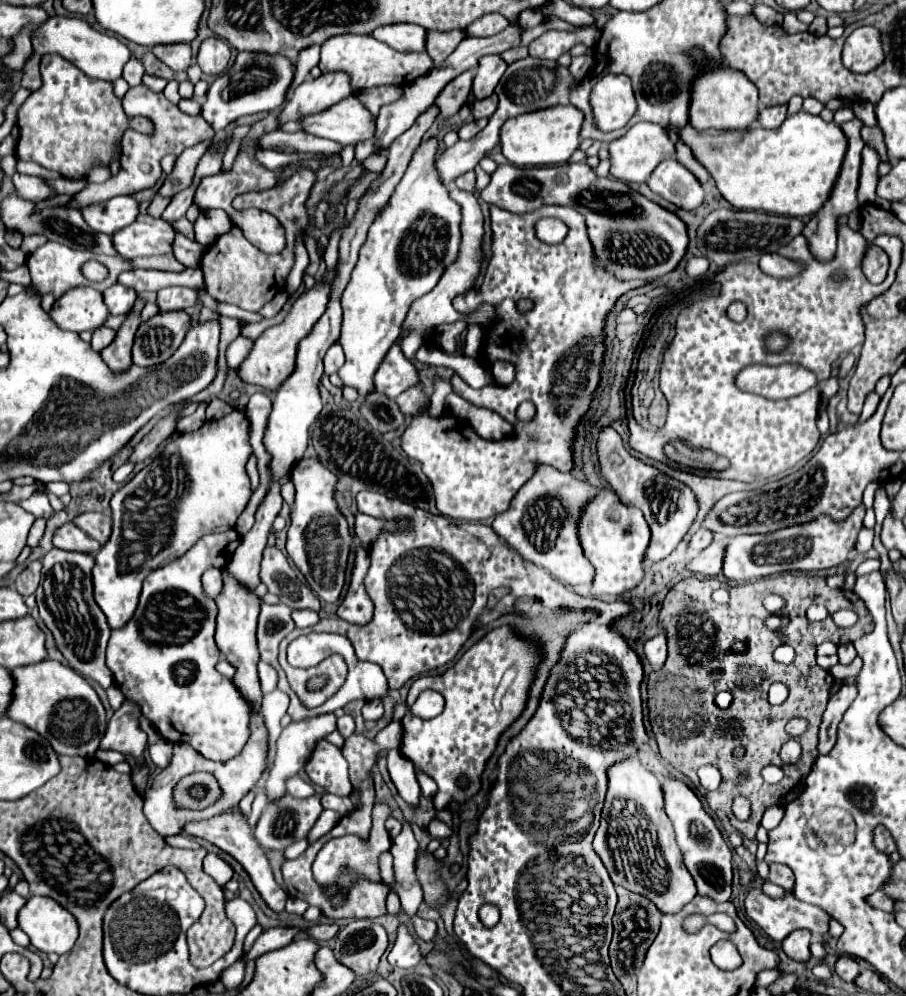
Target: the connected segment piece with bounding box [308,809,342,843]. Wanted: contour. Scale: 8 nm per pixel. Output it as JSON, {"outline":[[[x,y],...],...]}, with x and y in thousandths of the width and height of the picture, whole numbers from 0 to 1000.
{"outline":[[[358,812],[355,814],[355,818],[351,820],[351,824],[349,824],[349,828],[347,828],[347,832],[344,832],[344,836],[340,836],[340,842],[342,842],[342,846],[347,846],[351,840],[355,840],[355,838],[360,838],[369,828],[371,828],[371,824],[375,824],[375,816],[373,814],[366,814],[366,812]]]}

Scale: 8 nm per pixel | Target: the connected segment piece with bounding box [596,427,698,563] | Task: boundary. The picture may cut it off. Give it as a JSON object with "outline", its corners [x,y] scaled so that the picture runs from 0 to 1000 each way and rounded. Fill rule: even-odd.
{"outline":[[[675,429],[662,431],[660,443],[658,443],[658,457],[660,457],[664,479],[678,491],[678,495],[684,499],[684,503],[691,507],[704,509],[717,527],[720,539],[717,539],[717,547],[715,547],[715,555],[711,557],[711,563],[713,565],[731,563],[746,551],[746,547],[757,537],[757,533],[762,531],[762,527],[768,519],[770,507],[768,507],[766,495],[757,487],[731,477],[726,471],[700,461],[689,451],[684,437]]]}

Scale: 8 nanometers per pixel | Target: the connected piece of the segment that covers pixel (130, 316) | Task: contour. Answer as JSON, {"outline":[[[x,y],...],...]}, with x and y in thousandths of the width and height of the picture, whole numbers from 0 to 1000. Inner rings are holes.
{"outline":[[[150,300],[148,308],[143,310],[143,314],[139,314],[139,322],[130,328],[128,338],[124,342],[124,346],[115,348],[110,352],[113,360],[119,364],[119,368],[124,372],[135,372],[139,368],[146,366],[146,358],[143,358],[143,350],[146,350],[146,342],[148,342],[148,334],[155,326],[155,312],[159,308],[159,300]]]}

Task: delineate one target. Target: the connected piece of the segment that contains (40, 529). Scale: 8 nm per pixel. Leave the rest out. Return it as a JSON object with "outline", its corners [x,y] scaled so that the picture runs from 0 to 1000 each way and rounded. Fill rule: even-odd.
{"outline":[[[41,520],[33,531],[29,544],[30,548],[34,551],[39,550],[47,539],[50,530],[51,522],[47,520]]]}

